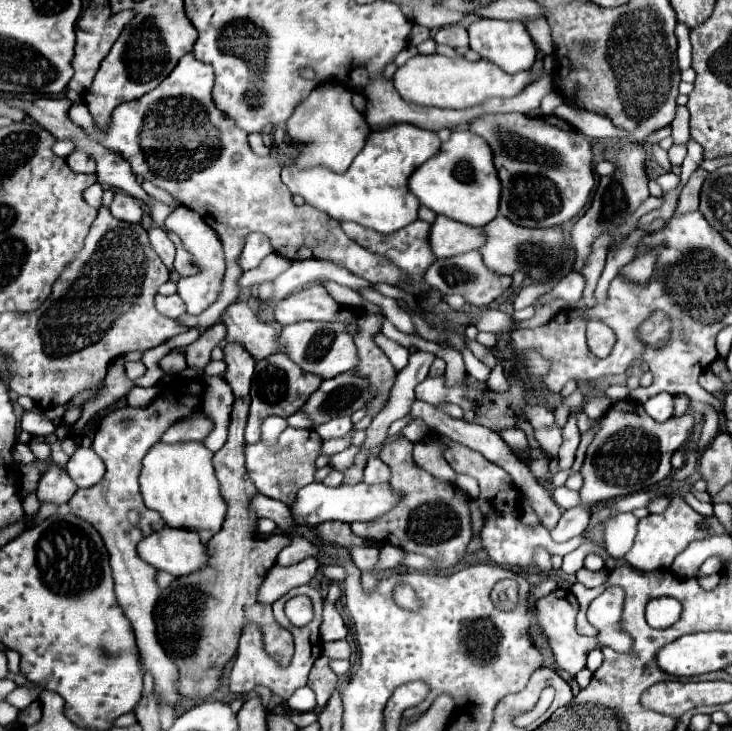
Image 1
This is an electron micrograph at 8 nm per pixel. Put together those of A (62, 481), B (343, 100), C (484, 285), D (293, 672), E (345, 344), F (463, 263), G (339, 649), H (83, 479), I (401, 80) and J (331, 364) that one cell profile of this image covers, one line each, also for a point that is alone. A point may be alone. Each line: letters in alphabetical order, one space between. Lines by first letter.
A
B
C F
D
E J
G
H
I

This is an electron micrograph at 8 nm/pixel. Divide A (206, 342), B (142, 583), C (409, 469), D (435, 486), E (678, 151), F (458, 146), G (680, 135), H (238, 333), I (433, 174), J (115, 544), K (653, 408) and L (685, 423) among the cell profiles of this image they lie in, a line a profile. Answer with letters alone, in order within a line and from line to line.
A
B J
C D
E
F I
G
H
K
L

